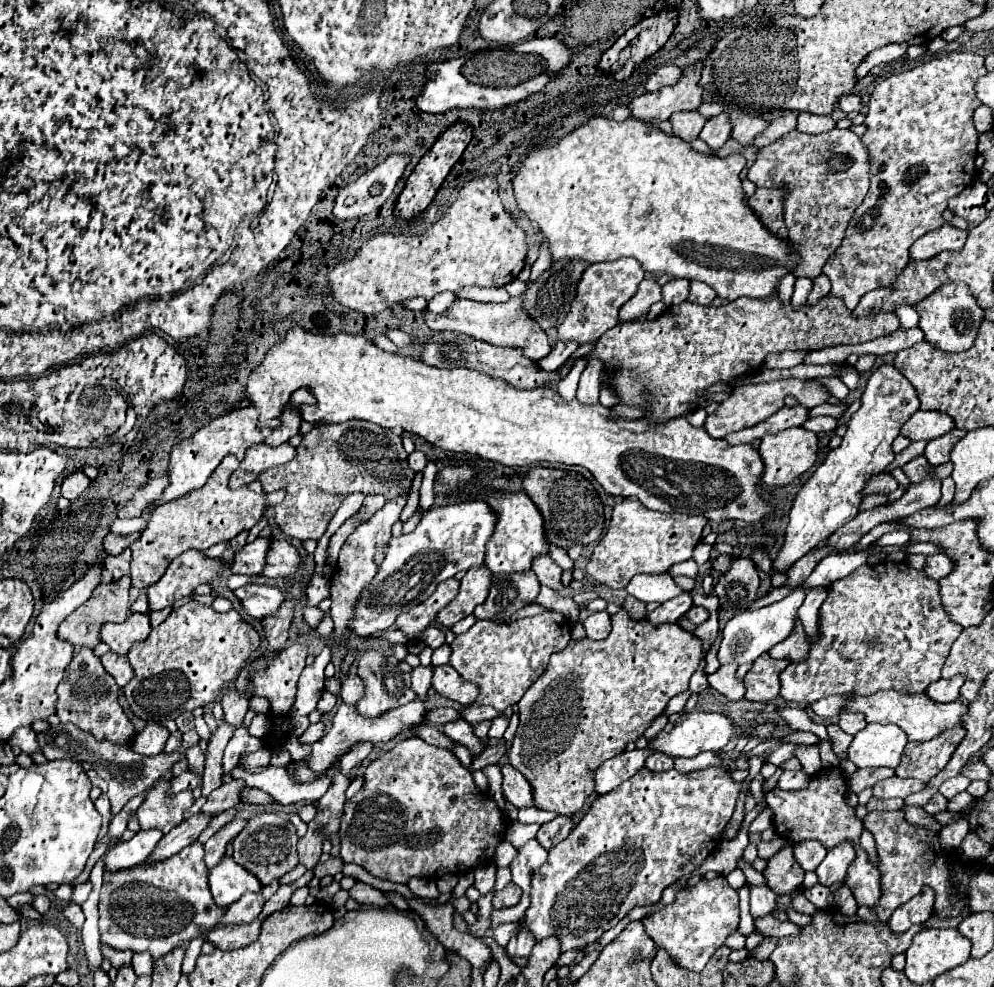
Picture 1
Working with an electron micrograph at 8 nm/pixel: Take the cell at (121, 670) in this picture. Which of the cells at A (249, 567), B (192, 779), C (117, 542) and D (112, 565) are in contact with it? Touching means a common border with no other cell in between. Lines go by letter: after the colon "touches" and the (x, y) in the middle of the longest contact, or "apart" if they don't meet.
A: apart
B: apart
C: apart
D: apart

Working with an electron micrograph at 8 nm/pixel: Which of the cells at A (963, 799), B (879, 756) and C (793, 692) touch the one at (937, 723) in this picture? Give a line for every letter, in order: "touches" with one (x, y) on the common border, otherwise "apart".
A: apart
B: touches (895, 724)
C: touches (886, 690)

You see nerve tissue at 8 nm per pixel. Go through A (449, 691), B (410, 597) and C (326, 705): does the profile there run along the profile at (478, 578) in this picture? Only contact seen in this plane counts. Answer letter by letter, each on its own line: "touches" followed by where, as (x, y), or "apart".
A: apart
B: touches (473, 566)
C: apart

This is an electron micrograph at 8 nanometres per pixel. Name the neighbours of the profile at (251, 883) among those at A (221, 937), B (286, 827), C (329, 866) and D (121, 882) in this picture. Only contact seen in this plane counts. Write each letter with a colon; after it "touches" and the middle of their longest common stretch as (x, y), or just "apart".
A: apart
B: touches (247, 870)
C: apart
D: touches (211, 893)

